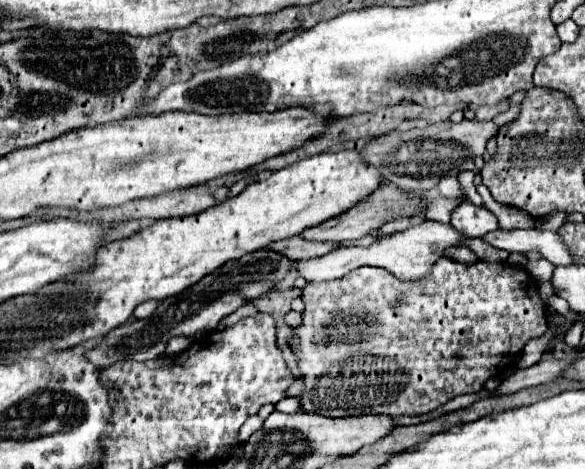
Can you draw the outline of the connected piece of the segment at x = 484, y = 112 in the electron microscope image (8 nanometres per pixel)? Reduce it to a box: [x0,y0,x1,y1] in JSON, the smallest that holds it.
[476,100,510,120]

